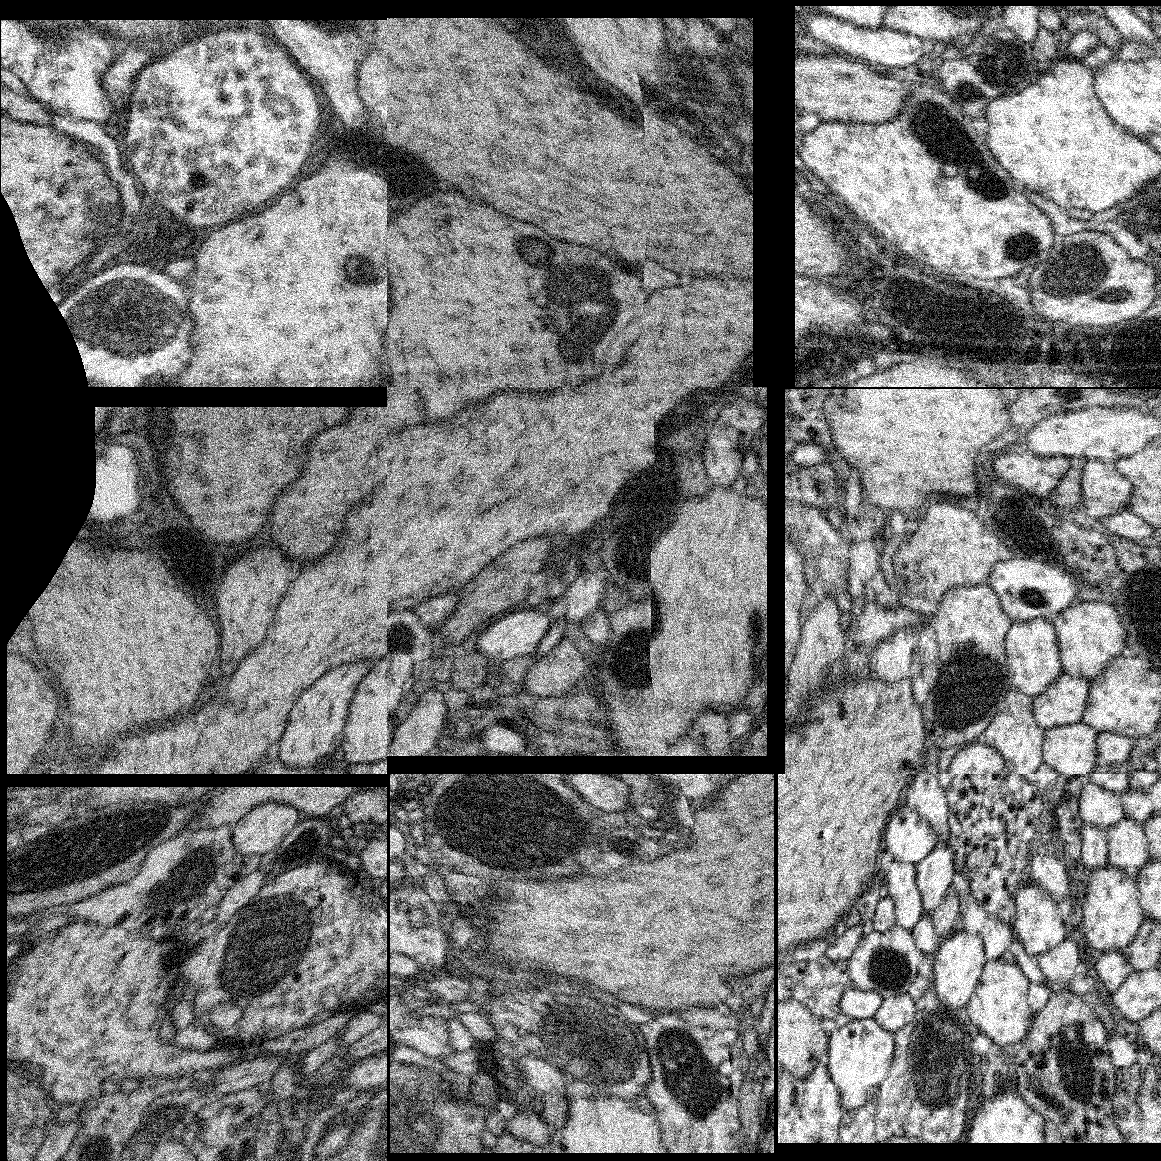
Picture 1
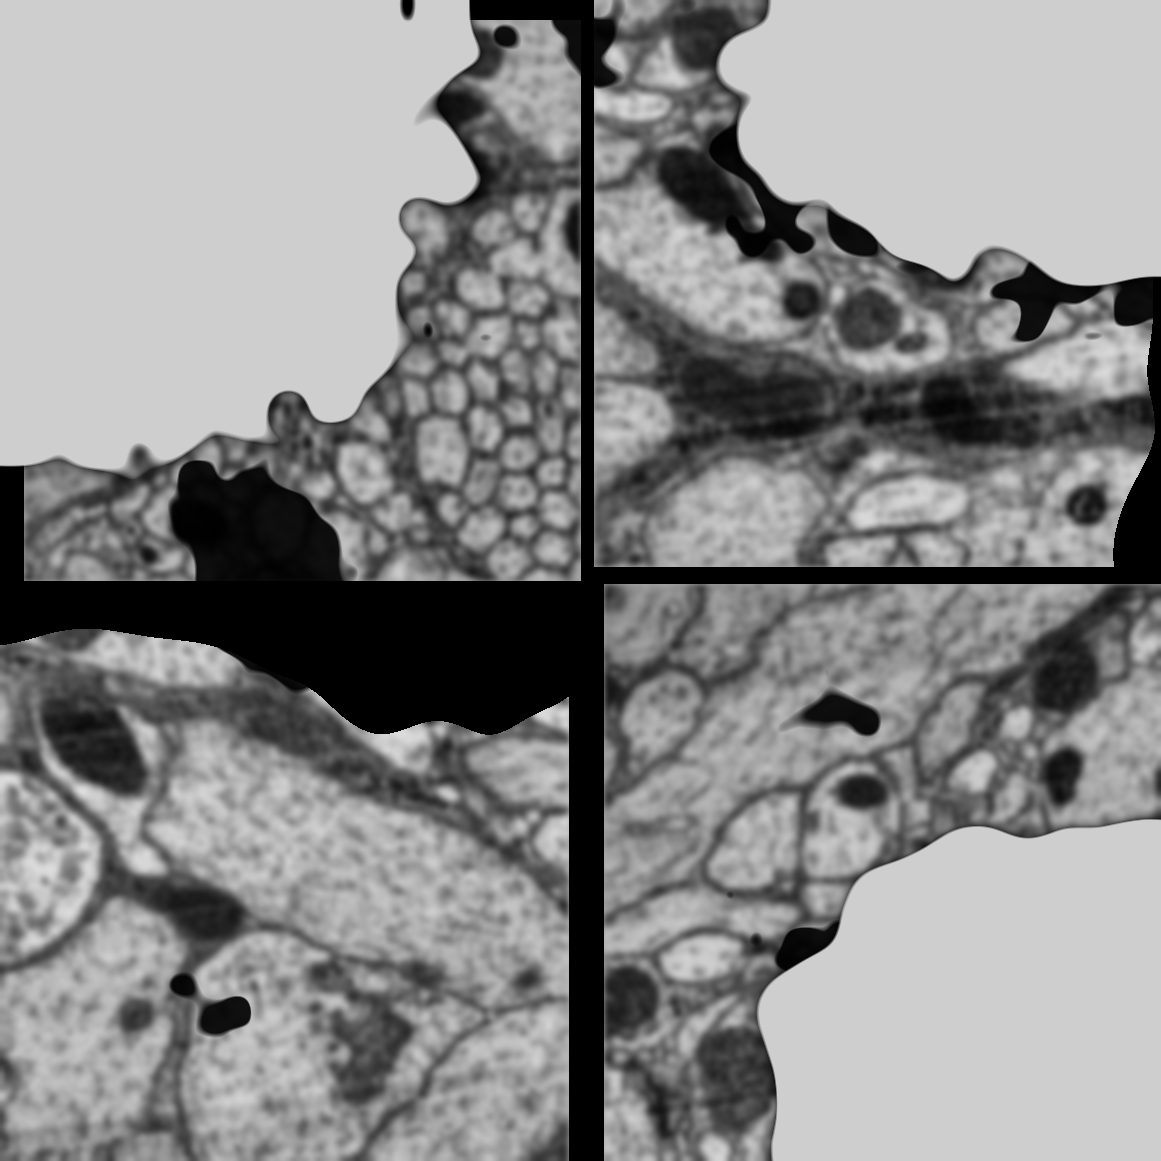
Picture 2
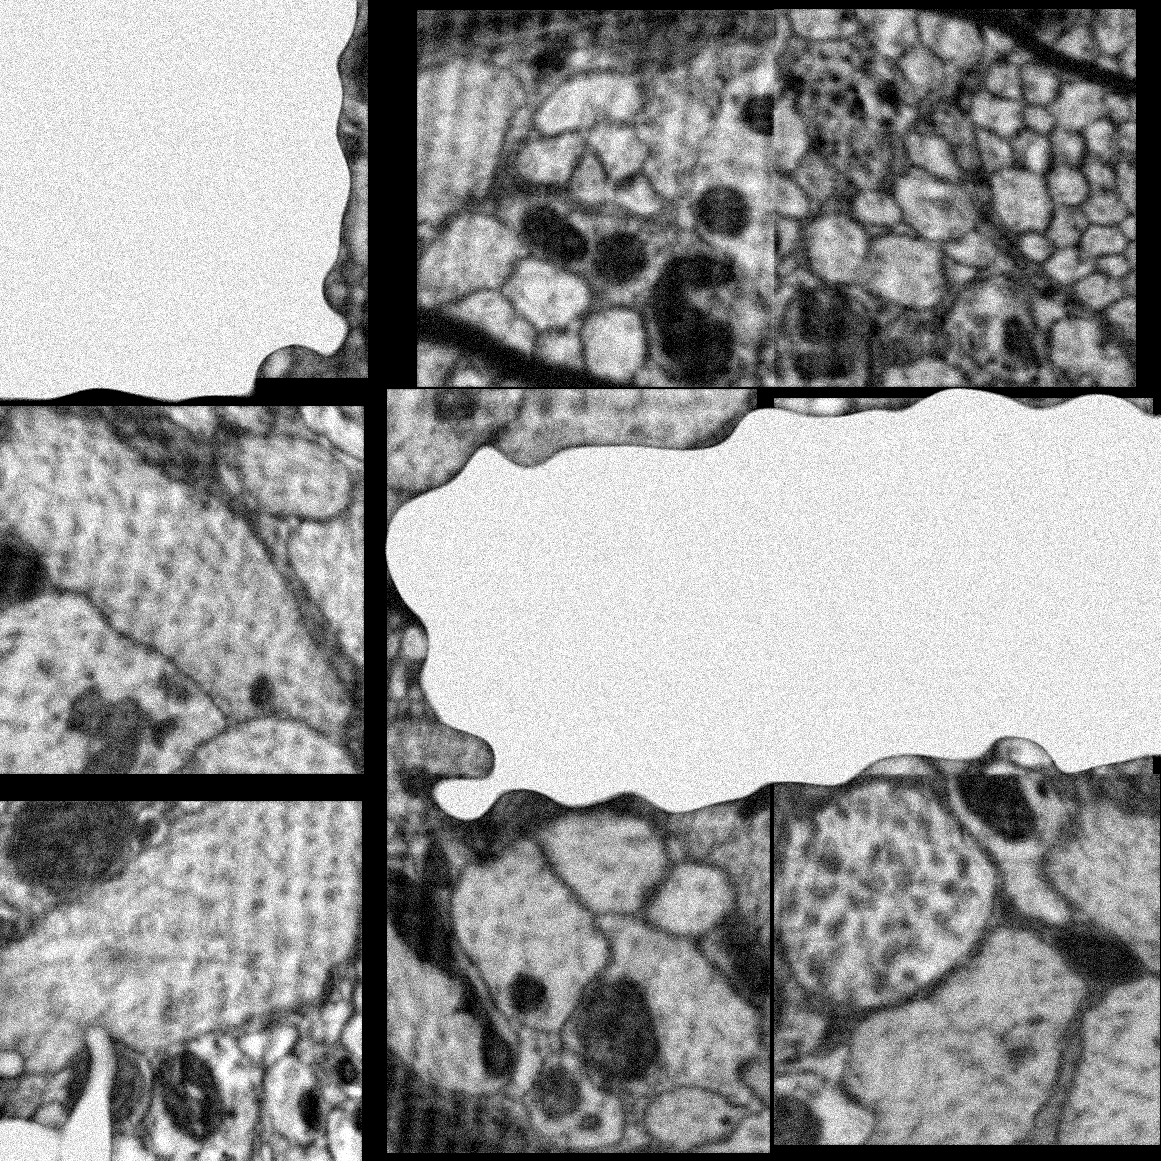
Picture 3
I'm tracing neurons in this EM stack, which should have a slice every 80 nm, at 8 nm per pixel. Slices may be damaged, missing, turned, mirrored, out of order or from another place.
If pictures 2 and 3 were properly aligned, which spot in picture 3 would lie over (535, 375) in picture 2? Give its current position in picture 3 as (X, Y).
(1122, 148)

